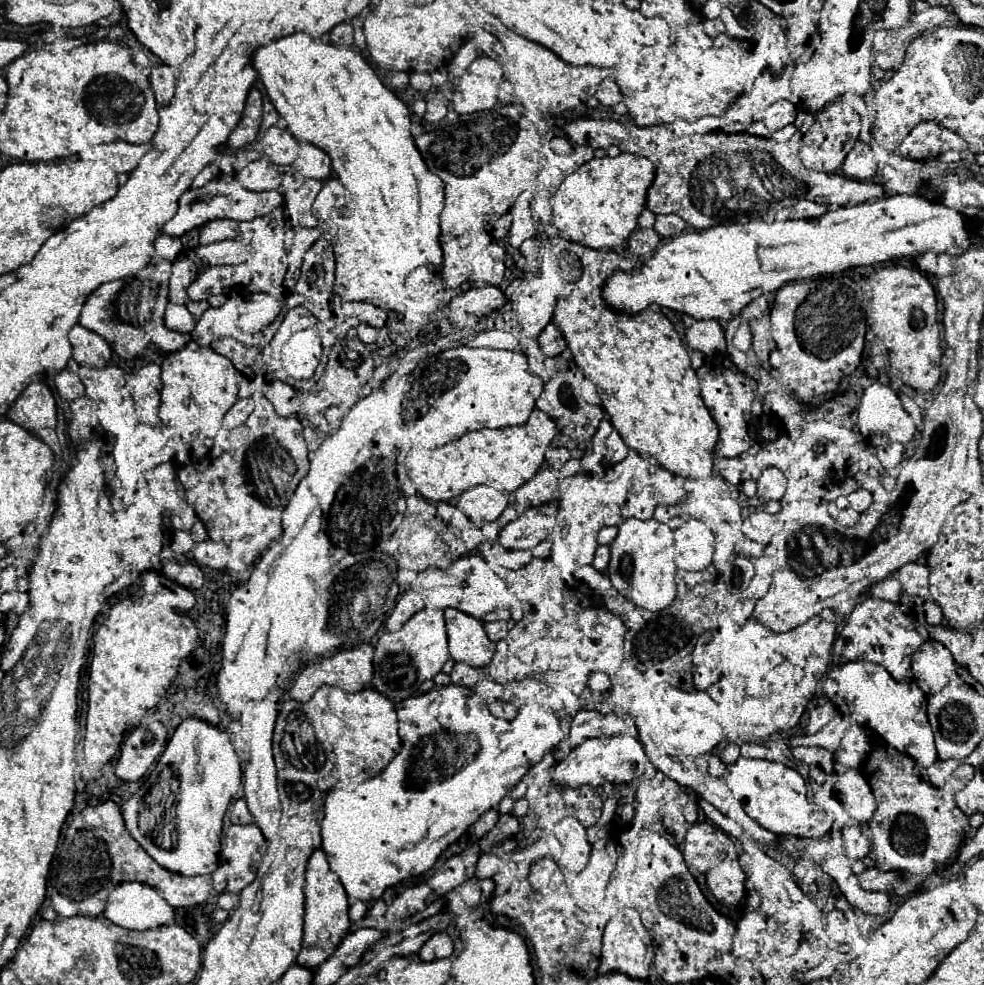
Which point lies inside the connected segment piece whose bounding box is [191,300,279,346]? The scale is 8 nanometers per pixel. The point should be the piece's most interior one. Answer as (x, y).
(219, 322)

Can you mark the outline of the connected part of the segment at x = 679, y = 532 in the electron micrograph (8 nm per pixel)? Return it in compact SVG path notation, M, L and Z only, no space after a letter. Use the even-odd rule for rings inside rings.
M685 518L675 530L675 564L681 570L703 570L713 562L715 534L701 520Z

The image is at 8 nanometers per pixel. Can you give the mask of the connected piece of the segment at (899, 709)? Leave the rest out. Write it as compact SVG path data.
M851 660L843 666L835 666L827 674L823 688L829 700L835 702L835 708L841 716L849 716L855 724L875 732L889 746L911 756L915 764L921 768L927 768L935 762L937 750L933 744L933 732L927 722L927 714L925 714L927 696L915 682L897 682L879 664L865 662L865 660Z

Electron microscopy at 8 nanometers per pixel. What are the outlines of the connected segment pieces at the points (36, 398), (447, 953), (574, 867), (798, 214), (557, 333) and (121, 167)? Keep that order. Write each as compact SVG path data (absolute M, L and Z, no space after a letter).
M31 382L9 410L9 418L25 430L41 430L55 424L55 400L41 382Z
M437 932L435 936L431 936L431 940L427 940L427 944L421 948L419 958L425 962L433 962L439 958L451 958L453 954L453 946L449 942L449 938L441 932Z
M563 820L557 826L555 832L559 844L563 846L563 856L559 858L559 864L563 868L563 872L577 872L583 870L589 854L591 854L591 844L587 842L587 830L575 820L575 828L567 828L567 820Z
M799 200L791 208L783 208L775 214L775 220L789 220L789 218L817 218L823 212L827 212L825 204L809 202L809 200Z
M549 322L549 324L545 326L545 330L543 330L541 336L537 338L537 342L539 342L541 350L543 350L547 356L557 356L557 354L561 354L561 352L567 348L567 342L565 342L565 338L563 338L563 332L561 332L553 322Z
M115 140L109 144L99 144L93 148L83 150L79 156L83 160L101 160L107 166L111 166L115 172L131 172L141 156L151 148L151 144L131 144L123 140Z

